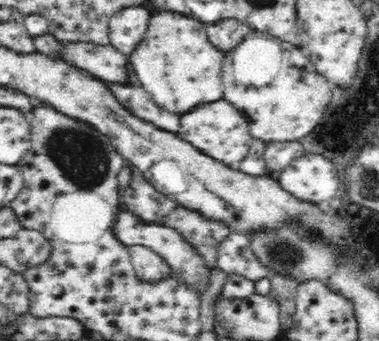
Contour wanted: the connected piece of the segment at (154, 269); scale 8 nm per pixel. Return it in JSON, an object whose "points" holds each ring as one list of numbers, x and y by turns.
{"points":[[142,245,130,246,129,256,135,274,140,281,155,285,158,282,165,281,171,275,169,265,165,263,162,256,150,248]]}

